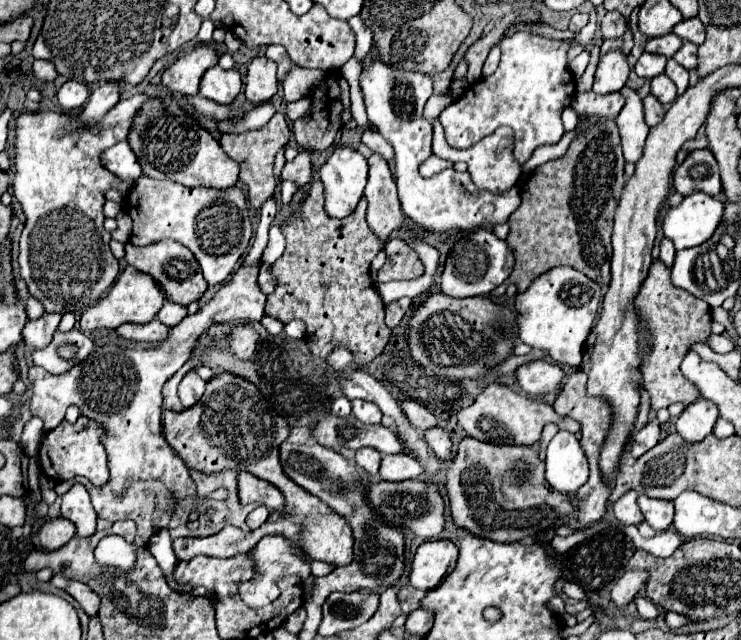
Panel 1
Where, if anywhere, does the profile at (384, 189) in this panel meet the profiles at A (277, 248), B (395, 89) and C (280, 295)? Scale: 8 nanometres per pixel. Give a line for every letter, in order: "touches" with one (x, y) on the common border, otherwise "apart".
A: apart
B: touches (398, 196)
C: touches (368, 223)

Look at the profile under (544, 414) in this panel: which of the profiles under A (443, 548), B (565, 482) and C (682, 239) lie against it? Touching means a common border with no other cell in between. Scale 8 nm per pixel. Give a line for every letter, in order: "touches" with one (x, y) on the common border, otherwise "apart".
A: apart
B: touches (568, 431)
C: apart

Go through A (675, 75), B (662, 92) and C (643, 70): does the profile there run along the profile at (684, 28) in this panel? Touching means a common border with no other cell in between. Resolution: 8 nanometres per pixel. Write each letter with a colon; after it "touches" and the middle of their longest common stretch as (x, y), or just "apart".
A: apart
B: apart
C: apart

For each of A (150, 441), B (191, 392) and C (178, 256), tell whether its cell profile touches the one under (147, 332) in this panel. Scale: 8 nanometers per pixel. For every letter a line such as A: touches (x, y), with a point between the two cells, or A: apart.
A: touches (165, 338)
B: apart
C: apart

